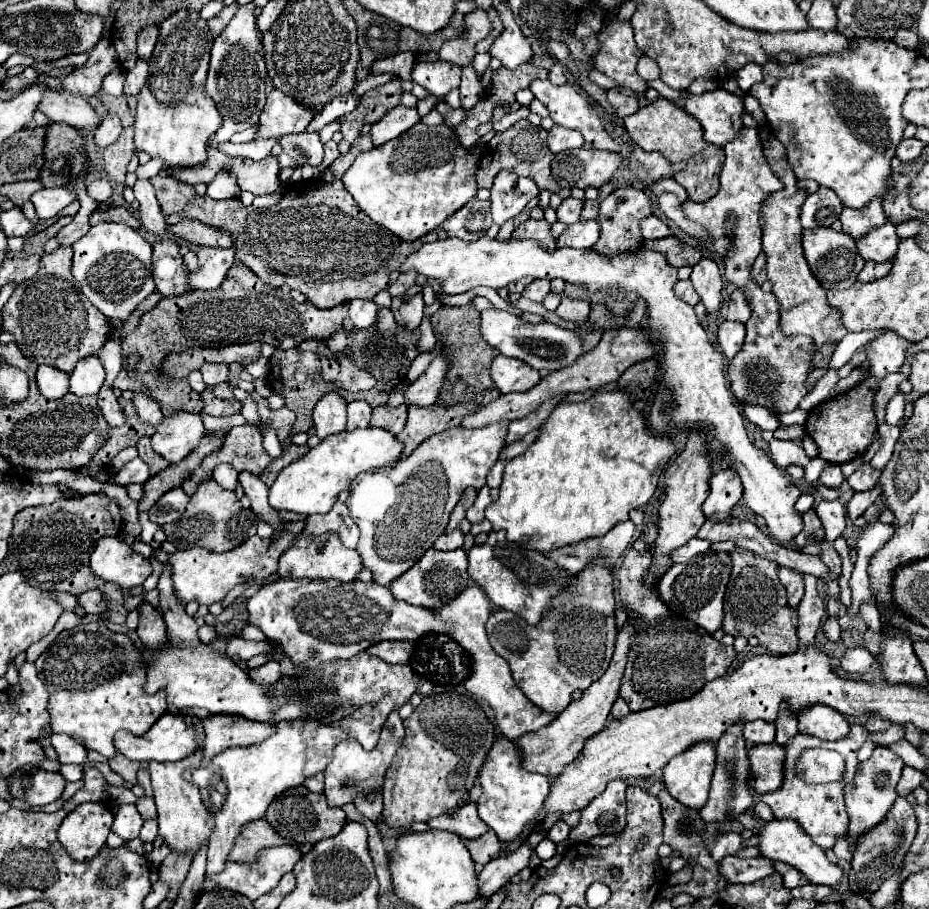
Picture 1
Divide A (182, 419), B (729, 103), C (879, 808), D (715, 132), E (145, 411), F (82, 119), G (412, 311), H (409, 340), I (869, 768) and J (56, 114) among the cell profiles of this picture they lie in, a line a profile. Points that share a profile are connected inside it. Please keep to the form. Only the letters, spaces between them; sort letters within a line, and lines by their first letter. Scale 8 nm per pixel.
A
B D
C I
E
F J
G
H

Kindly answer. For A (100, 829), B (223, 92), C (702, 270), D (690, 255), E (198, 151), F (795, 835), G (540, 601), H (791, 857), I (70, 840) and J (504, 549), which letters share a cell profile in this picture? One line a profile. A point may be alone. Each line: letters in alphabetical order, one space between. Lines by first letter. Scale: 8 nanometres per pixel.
A I
B
C
D
E
F H
G J

